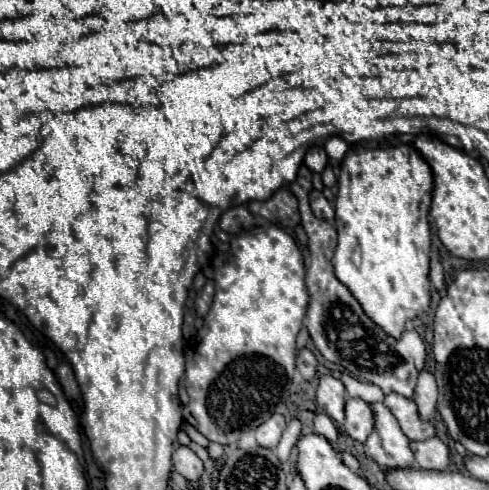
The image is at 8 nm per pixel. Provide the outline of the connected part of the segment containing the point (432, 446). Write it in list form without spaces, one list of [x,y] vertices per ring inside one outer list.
[[[429,438],[425,442],[411,442],[415,462],[423,470],[447,470],[451,458],[449,458],[449,448],[441,438]]]

